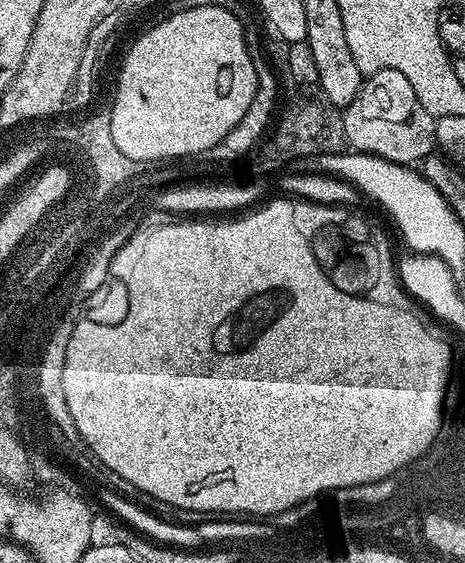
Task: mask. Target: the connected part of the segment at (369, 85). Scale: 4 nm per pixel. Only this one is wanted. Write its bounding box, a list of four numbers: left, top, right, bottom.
[341,69,437,164]

